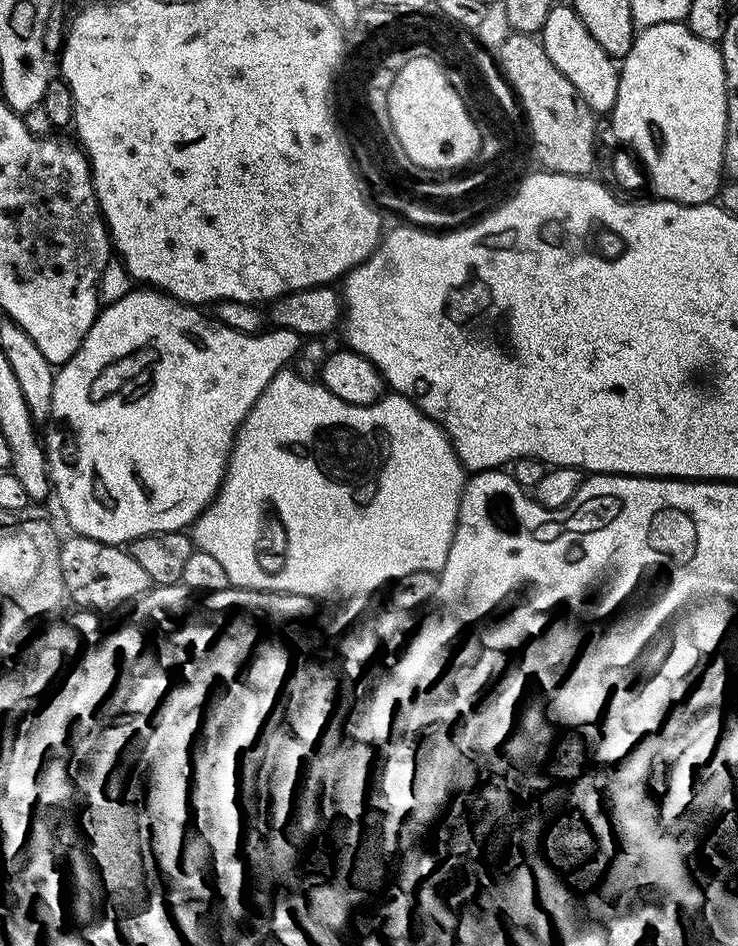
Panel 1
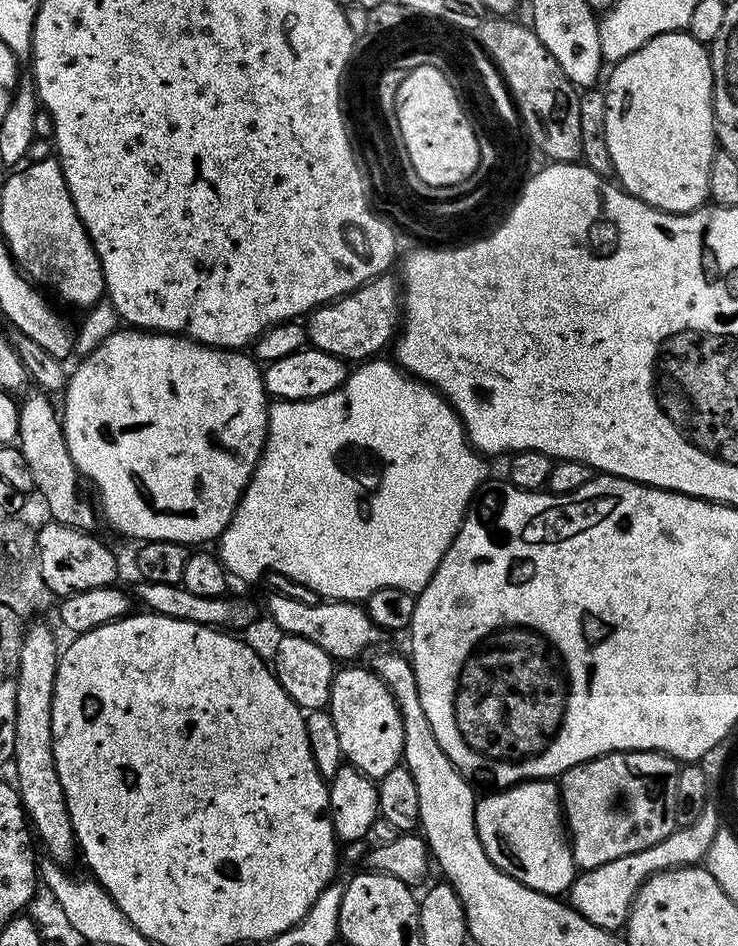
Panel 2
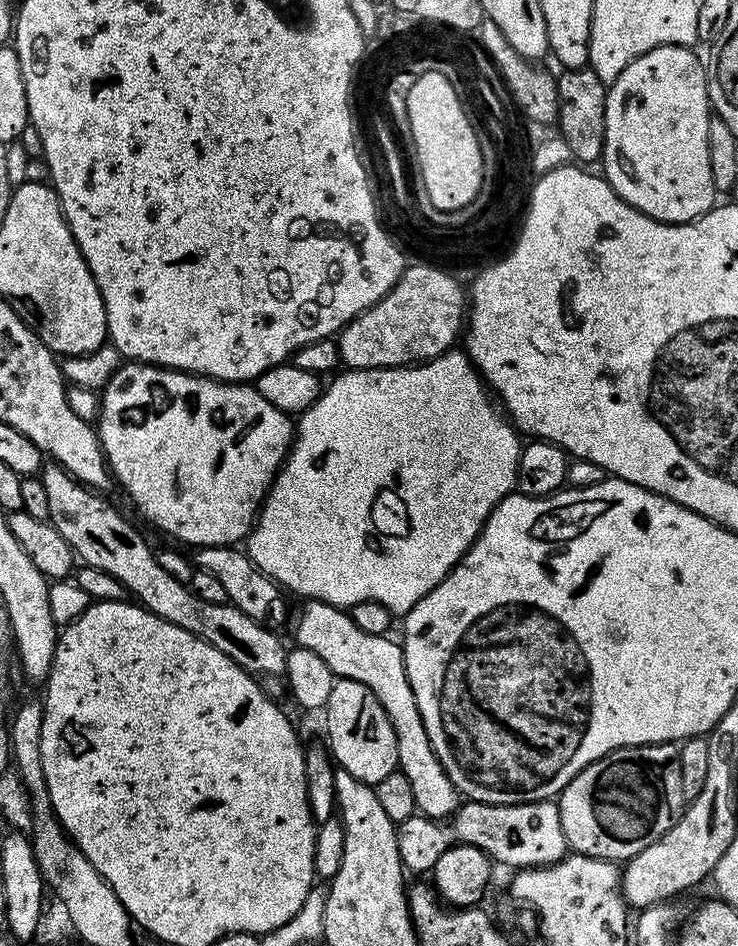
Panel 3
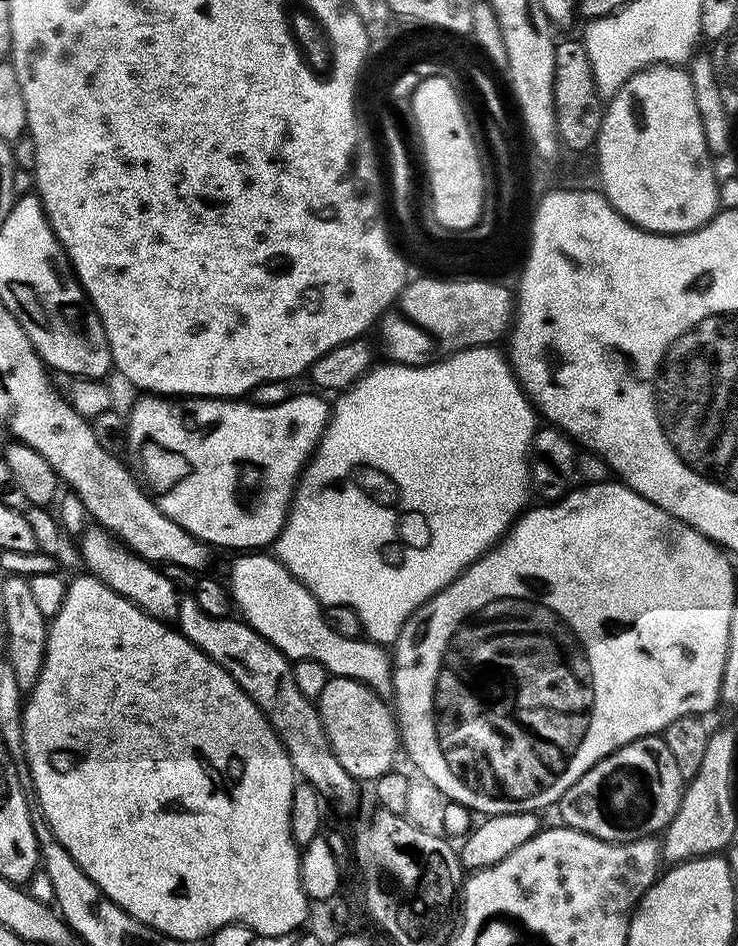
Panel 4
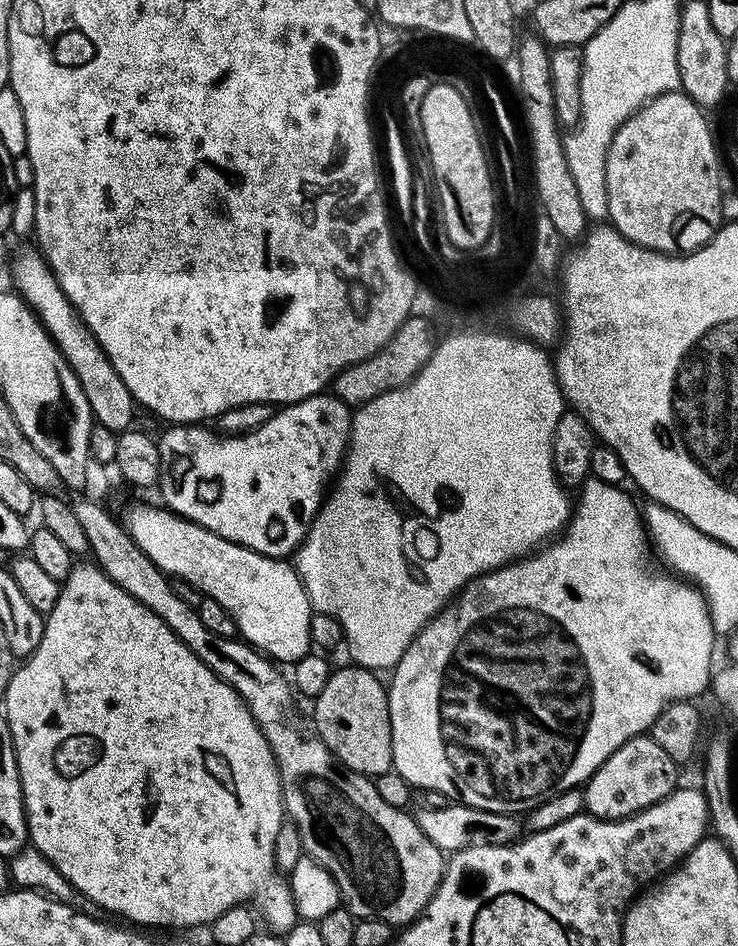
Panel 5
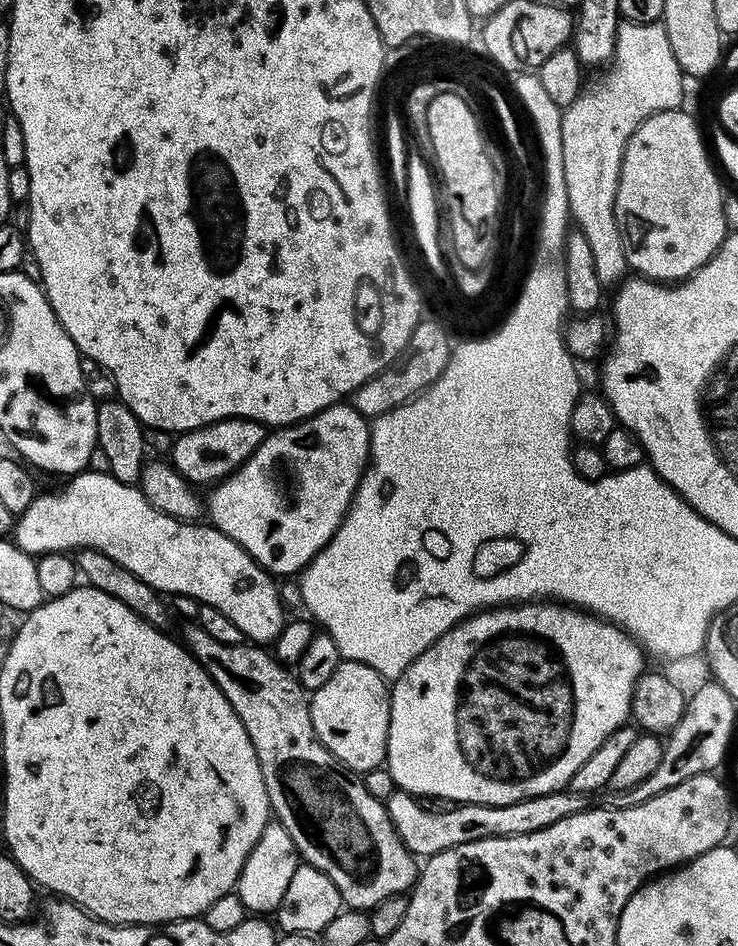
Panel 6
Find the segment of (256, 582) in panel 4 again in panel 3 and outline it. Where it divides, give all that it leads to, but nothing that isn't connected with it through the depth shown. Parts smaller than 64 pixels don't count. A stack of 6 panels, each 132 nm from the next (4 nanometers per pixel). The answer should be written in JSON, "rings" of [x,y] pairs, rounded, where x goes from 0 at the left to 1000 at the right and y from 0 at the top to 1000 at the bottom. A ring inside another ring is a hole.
{"rings":[[[417,634],[413,640],[407,647],[407,656],[401,660],[400,680],[408,685],[425,687],[425,691],[431,691],[431,696],[447,704],[451,716],[491,721],[491,725],[509,735],[531,764],[537,777],[539,815],[550,822],[550,827],[556,827],[565,855],[570,859],[576,858],[580,865],[611,864],[621,853],[621,838],[583,789],[583,780],[577,776],[572,755],[566,755],[566,742],[550,712],[546,684],[526,672],[508,672],[496,670],[496,666],[485,666],[476,650],[450,638]]]}

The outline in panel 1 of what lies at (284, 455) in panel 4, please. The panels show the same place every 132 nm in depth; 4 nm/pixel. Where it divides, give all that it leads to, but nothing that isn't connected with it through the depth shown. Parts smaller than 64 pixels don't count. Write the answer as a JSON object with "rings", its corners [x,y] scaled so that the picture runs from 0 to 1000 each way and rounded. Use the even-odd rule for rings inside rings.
{"rings":[[[199,302],[180,303],[168,314],[153,321],[140,322],[131,329],[130,338],[122,345],[111,366],[106,366],[106,370],[88,385],[80,386],[73,400],[68,440],[72,445],[76,443],[81,447],[81,452],[68,453],[65,462],[61,460],[57,468],[60,477],[65,479],[65,507],[76,519],[76,529],[102,566],[168,577],[188,567],[210,562],[241,562],[264,554],[298,517],[304,496],[309,493],[309,482],[314,479],[314,468],[320,466],[320,456],[328,450],[333,438],[341,432],[344,425],[350,425],[355,412],[360,412],[363,405],[389,386],[385,384],[409,364],[409,357],[402,351],[386,347],[369,347],[351,353],[324,351],[291,337],[280,338],[271,330],[275,329],[270,325],[249,321],[215,307]]]}

